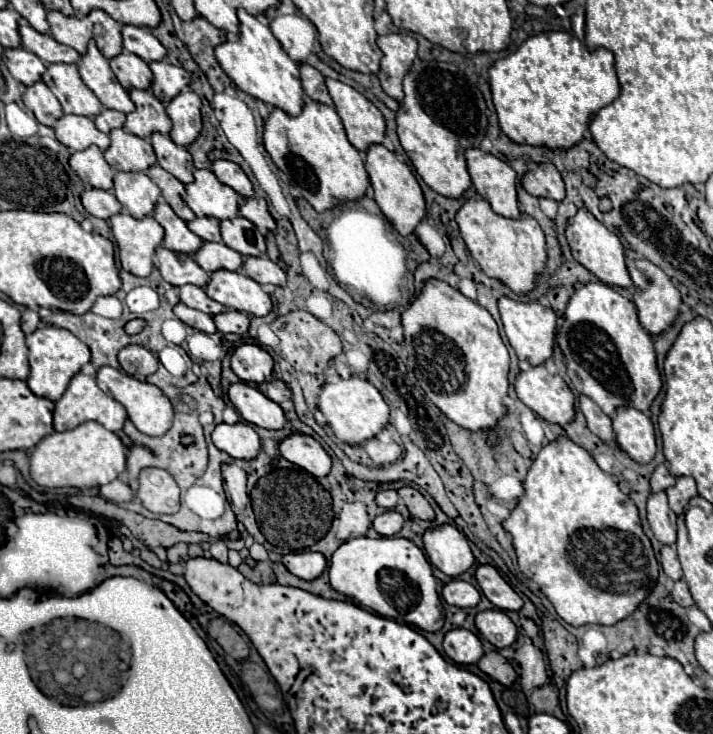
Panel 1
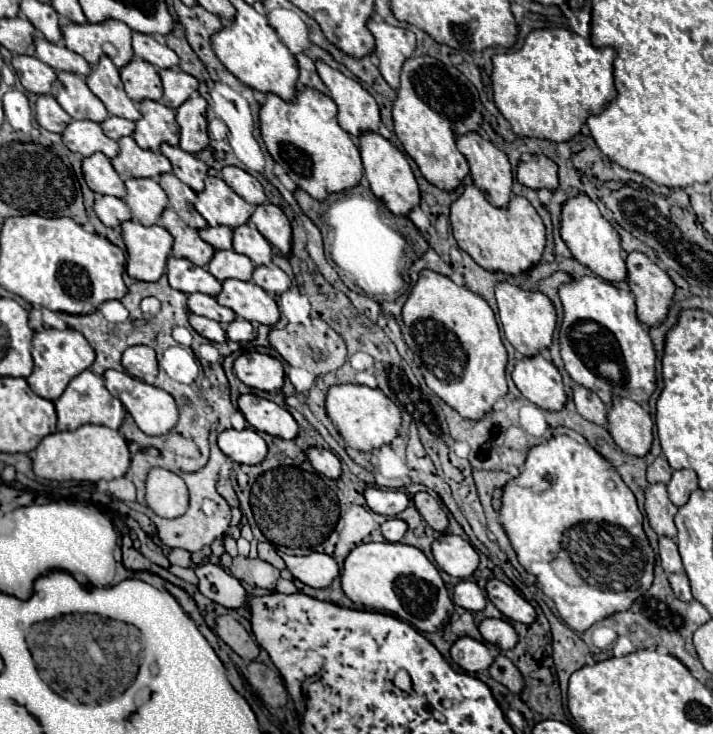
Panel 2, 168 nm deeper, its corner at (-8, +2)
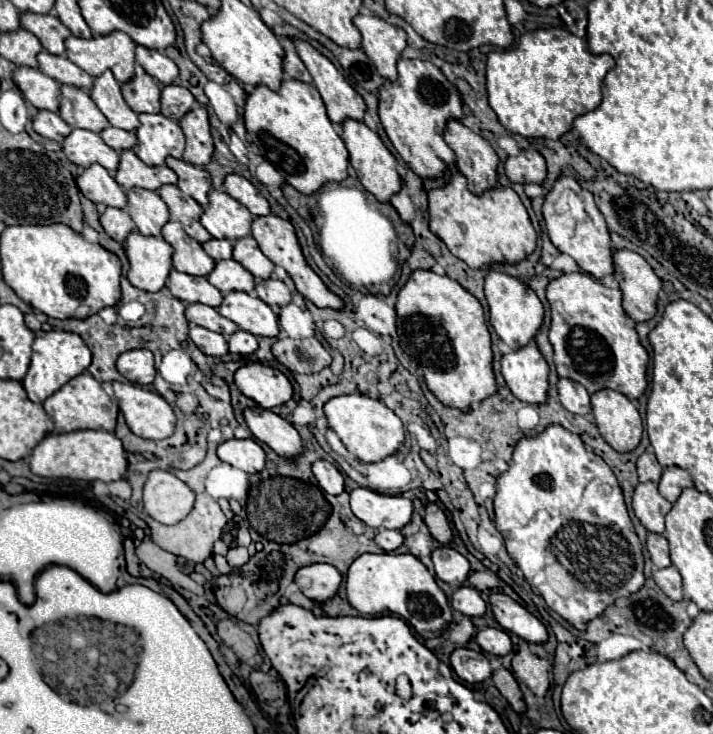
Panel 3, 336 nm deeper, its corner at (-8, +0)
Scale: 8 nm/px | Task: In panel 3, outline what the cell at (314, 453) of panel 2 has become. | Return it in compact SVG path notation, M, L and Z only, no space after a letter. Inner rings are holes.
M317 460L313 464L313 474L319 482L319 488L331 496L337 496L343 492L343 476L337 470L337 466L333 466L327 460Z

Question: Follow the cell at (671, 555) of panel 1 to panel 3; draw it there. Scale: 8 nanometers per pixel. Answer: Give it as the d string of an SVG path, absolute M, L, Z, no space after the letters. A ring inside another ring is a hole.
M649 532L647 534L647 550L651 556L651 562L657 568L667 568L671 566L671 558L669 558L669 542L665 540L665 536Z

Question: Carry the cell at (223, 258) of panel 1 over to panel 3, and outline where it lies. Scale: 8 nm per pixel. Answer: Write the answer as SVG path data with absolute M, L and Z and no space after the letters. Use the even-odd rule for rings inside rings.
M235 260L217 262L207 280L221 292L251 292L255 288L251 272Z

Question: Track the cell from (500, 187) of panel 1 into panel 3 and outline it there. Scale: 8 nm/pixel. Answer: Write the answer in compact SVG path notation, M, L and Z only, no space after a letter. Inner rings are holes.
M459 120L447 122L443 140L455 152L455 164L459 172L467 178L469 190L473 194L481 194L489 186L497 184L499 158L487 140L471 132Z

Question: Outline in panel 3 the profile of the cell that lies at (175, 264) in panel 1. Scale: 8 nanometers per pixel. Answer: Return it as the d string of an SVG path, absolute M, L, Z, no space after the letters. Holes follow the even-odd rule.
M171 270L167 288L171 290L171 294L175 298L189 302L189 304L199 302L199 304L207 304L211 308L219 308L221 302L223 302L221 292L215 286L211 286L207 282L207 278L189 276L189 274L183 274L183 272L177 272L177 270Z

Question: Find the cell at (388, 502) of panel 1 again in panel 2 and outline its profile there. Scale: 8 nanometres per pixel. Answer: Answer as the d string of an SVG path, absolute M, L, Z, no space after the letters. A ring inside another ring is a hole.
M367 488L365 490L367 506L385 516L397 516L401 510L407 508L409 498L399 490L381 490L381 488Z

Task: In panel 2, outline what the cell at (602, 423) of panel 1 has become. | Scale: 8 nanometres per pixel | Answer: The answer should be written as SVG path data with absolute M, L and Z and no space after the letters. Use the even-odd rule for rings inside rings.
M573 386L573 400L577 406L577 412L585 418L591 420L599 426L607 424L607 408L605 404L599 400L599 396L595 396L595 392L583 388L583 386Z

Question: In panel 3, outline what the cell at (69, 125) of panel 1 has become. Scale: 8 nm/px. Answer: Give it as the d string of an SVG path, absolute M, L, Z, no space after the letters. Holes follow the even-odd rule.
M73 130L63 140L63 152L73 164L83 168L89 168L91 164L101 164L111 174L115 174L119 166L119 154L109 148L99 134L89 130Z

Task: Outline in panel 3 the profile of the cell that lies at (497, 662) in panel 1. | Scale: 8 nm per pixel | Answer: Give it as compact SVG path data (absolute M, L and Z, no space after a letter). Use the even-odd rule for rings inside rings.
M499 668L499 670L493 672L491 680L493 680L495 688L501 692L501 696L511 704L511 708L513 708L515 712L523 714L523 712L525 712L523 694L521 694L519 684L517 684L517 680L513 678L513 674L511 674L509 670L505 670L505 668Z

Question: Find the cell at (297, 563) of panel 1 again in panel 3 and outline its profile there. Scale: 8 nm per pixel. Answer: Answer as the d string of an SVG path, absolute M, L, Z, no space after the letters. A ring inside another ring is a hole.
M311 564L295 574L295 582L307 598L323 604L337 594L341 586L341 574L331 564Z

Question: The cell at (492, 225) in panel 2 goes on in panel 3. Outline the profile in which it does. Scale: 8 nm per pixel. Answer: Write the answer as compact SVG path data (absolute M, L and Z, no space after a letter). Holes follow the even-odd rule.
M451 174L443 188L427 192L429 198L429 226L439 236L449 252L463 260L469 268L485 268L489 264L513 264L531 254L537 246L537 234L531 226L529 214L513 188L491 188L481 196L471 194L463 174Z

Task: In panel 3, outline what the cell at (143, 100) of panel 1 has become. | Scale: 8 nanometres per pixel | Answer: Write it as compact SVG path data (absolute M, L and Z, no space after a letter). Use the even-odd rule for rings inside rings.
M139 114L139 122L139 144L135 154L147 166L163 166L167 156L181 158L185 150L185 136L177 120L171 120L163 114Z

